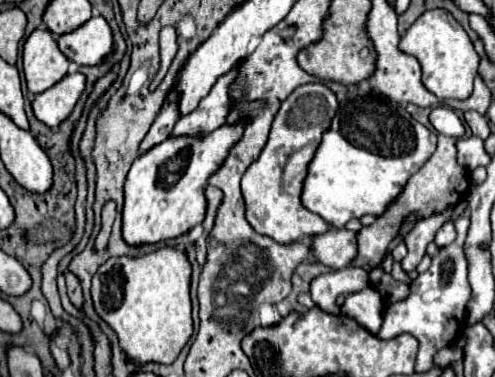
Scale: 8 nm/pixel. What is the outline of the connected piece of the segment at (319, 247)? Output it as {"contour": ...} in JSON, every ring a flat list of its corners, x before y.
{"contour":[[330,227,326,235,314,235,312,251,322,265,330,269,344,269,356,257,356,233]]}

